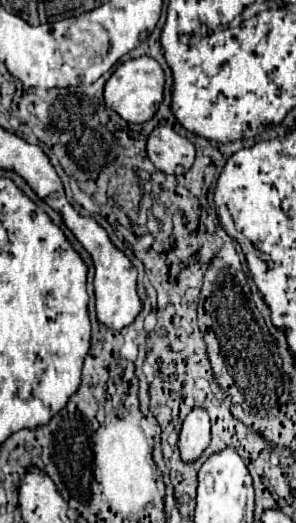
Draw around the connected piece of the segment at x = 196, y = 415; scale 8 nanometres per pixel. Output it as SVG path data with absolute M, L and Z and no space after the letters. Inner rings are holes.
M193 407L193 411L185 417L183 429L179 435L179 449L185 461L195 461L209 445L209 415L203 407Z

